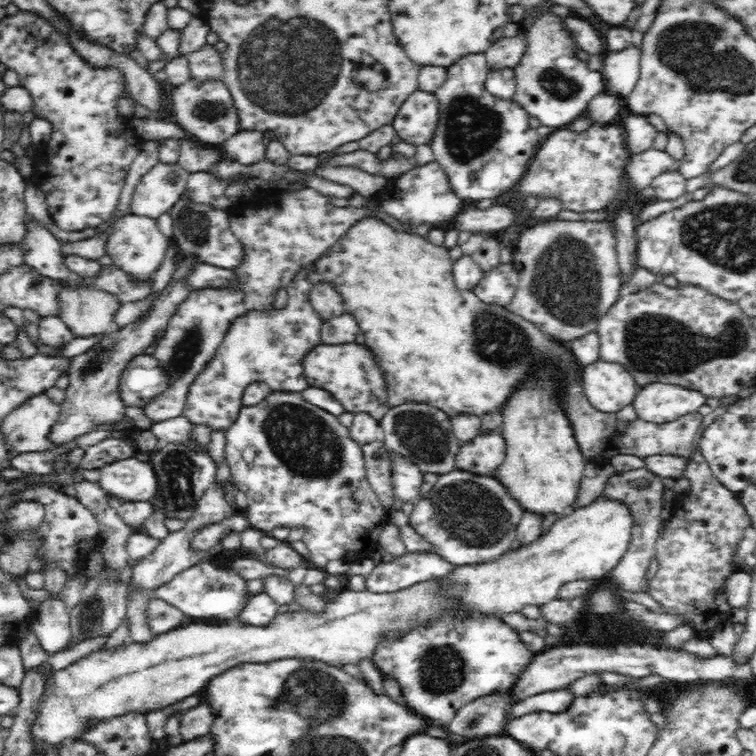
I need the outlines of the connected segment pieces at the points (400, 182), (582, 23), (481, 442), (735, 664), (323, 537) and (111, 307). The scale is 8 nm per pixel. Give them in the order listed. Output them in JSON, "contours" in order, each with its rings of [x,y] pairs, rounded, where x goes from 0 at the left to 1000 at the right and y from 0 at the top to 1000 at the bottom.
{"contours":[[[[577,213],[556,221],[542,221],[540,228],[533,234],[526,235],[520,247],[513,250],[511,259],[513,266],[509,269],[511,276],[508,279],[529,294],[544,296],[548,300],[550,296],[566,294],[574,300],[586,302],[598,286],[614,275],[612,266],[603,262],[586,222]]],[[[758,21],[750,24],[751,36],[762,49],[763,61],[784,74],[796,75],[804,67],[799,46],[794,45],[791,34],[775,22]]],[[[656,574],[632,577],[627,585],[610,593],[603,606],[608,622],[646,630],[664,608],[667,608],[667,582]]],[[[849,849],[840,853],[817,852],[810,856],[780,854],[778,852],[733,853],[706,865],[705,872],[677,909],[677,925],[685,929],[688,925],[705,918],[746,911],[761,899],[795,889],[812,889],[812,892],[831,894],[831,897],[868,893],[878,897],[882,903],[966,897],[991,899],[995,896],[995,878],[992,876],[995,876],[995,866],[983,872],[976,872],[971,862],[968,865],[944,864],[939,868],[931,868],[913,861],[909,854],[889,858],[866,856]]],[[[358,516],[349,524],[349,529],[336,536],[317,536],[315,545],[307,556],[307,561],[299,567],[298,607],[304,618],[304,624],[310,628],[313,639],[312,646],[320,649],[328,659],[325,672],[319,677],[331,689],[332,697],[345,702],[354,704],[361,698],[377,696],[381,698],[402,698],[402,706],[398,712],[407,718],[410,724],[410,741],[418,751],[429,751],[435,741],[452,739],[456,735],[497,735],[507,730],[503,722],[503,708],[507,700],[507,692],[513,689],[513,680],[505,668],[503,668],[500,656],[491,646],[485,631],[484,610],[476,583],[464,574],[464,566],[455,562],[448,556],[448,550],[440,550],[434,542],[409,532],[397,519],[373,519],[370,516]]],[[[82,380],[79,381],[79,401],[83,402],[83,407],[79,410],[78,419],[95,433],[103,446],[124,444],[136,437],[153,434],[147,418],[156,405],[156,399],[140,386],[118,380]]]]}

